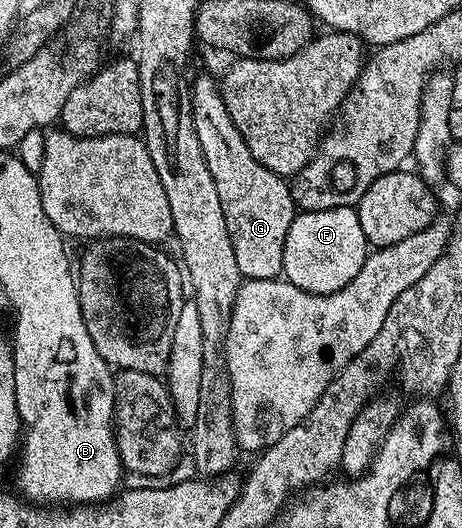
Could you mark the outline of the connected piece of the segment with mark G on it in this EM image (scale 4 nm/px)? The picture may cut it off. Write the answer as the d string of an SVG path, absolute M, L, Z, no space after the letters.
M201 75L197 80L194 78L191 90L195 133L199 137L199 145L203 145L207 169L211 169L211 177L215 177L215 190L219 192L219 205L223 205L223 217L227 221L227 233L231 233L231 245L235 249L239 273L245 279L278 278L283 272L283 245L287 241L287 231L291 229L295 214L289 183L282 176L271 173L271 169L259 165L255 157L251 157L251 149L247 149L243 133L235 129L235 121L231 121L231 113L227 113L227 105L223 101L216 78L213 80L209 75Z

